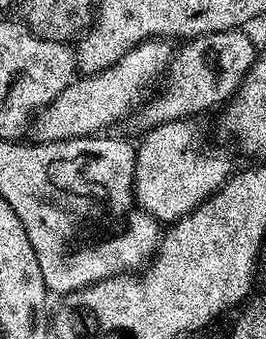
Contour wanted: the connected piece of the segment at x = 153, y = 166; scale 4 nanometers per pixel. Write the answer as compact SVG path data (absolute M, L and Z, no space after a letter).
M196 119L162 122L149 128L136 145L132 180L134 200L139 208L161 223L174 222L194 211L194 207L220 190L234 172L227 151L211 145L198 122Z

